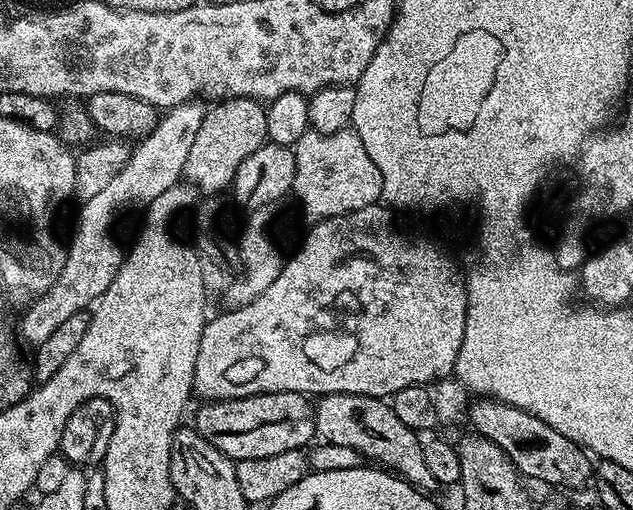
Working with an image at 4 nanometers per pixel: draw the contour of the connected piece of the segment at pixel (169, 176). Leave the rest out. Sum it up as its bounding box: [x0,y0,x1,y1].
[20,100,205,347]

